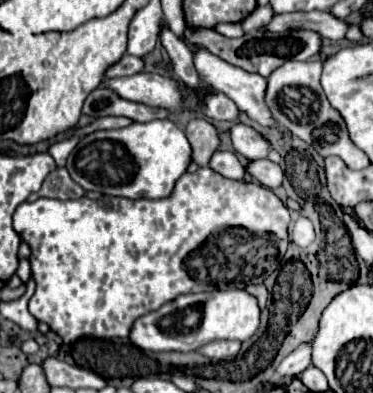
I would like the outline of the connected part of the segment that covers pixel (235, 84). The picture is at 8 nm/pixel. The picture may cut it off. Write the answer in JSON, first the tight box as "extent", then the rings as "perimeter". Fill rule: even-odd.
{"extent":[193,46,277,126],"perimeter":[[[195,46],[195,50],[193,50],[193,64],[195,64],[197,72],[199,72],[199,78],[205,84],[209,84],[213,90],[219,90],[225,96],[229,96],[239,106],[239,110],[245,112],[249,118],[253,118],[257,124],[261,124],[261,126],[277,126],[275,118],[271,118],[271,112],[267,110],[267,104],[263,102],[263,94],[265,94],[265,88],[267,88],[267,80],[263,76],[247,72],[243,68],[237,68],[237,66],[221,60],[219,56],[211,54],[203,46]]]}

